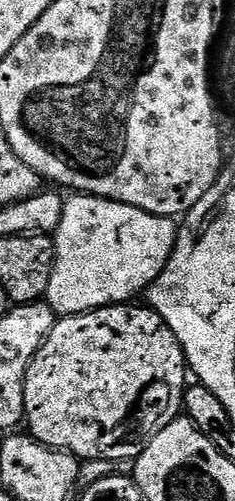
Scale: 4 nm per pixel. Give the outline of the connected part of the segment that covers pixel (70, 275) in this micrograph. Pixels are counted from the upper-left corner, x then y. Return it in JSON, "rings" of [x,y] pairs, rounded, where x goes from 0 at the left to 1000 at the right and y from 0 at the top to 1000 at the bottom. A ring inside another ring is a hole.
{"rings":[[[285,391],[255,453],[221,469],[230,531],[187,599],[268,633],[566,603],[570,591],[617,587],[698,541],[757,481],[757,459],[745,435],[647,429],[545,405]]]}

